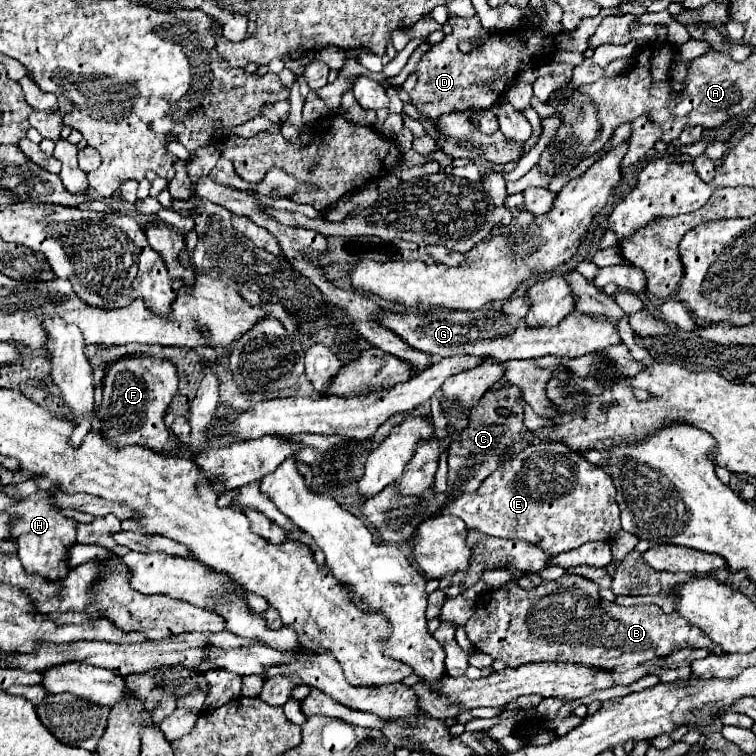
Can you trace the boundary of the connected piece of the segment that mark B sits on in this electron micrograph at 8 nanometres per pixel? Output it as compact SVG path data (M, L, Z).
M576 575L544 581L530 591L520 589L516 581L488 591L468 619L466 633L474 651L500 659L508 667L524 663L574 663L622 673L652 657L664 657L686 647L724 653L724 649L680 615L668 615L658 605L620 607L604 601L594 581Z

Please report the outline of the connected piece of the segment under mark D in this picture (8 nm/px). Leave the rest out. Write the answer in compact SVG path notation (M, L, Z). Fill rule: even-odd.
M478 15L470 19L450 17L448 25L452 25L452 33L446 35L442 43L434 45L416 65L418 83L410 91L420 113L430 117L440 117L442 113L464 109L488 109L500 99L500 93L504 93L506 87L516 81L520 69L526 63L540 63L550 57L550 53L542 49L542 33L534 29L520 29L508 33L506 37L500 37L494 31L486 31L480 25ZM472 39L480 39L482 45L472 53L462 53L458 49L458 43Z

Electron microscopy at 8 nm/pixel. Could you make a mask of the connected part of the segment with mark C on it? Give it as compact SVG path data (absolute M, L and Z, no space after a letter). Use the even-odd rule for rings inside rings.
M518 387L490 389L484 397L468 411L468 425L460 431L460 437L448 447L448 489L462 495L464 491L474 491L480 483L500 467L500 453L508 449L512 441L528 433L522 423L524 399Z

